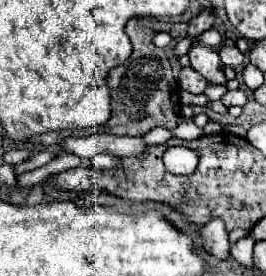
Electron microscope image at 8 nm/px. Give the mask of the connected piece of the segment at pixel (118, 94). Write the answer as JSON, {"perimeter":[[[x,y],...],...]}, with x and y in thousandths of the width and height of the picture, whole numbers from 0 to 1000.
{"perimeter":[[[515,72],[477,80],[477,130],[500,152],[500,196],[470,232],[447,232],[410,261],[410,319],[417,319],[417,435],[372,464],[335,471],[237,471],[184,478],[154,493],[124,493],[109,514],[124,522],[229,522],[252,493],[327,493],[327,486],[432,486],[432,493],[538,493],[583,457],[613,457],[650,471],[673,449],[680,370],[673,370],[673,312],[650,275],[650,246],[635,210],[605,174],[575,159],[575,109],[530,94]]]}

